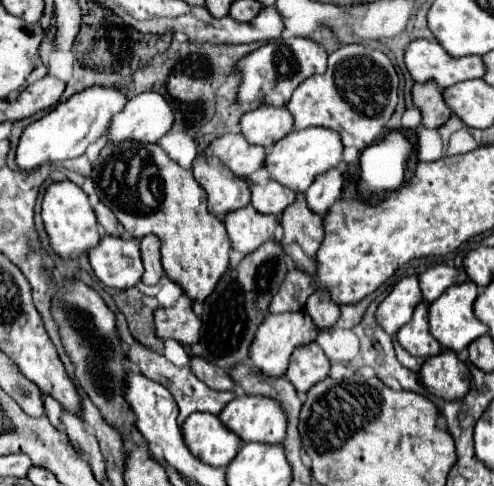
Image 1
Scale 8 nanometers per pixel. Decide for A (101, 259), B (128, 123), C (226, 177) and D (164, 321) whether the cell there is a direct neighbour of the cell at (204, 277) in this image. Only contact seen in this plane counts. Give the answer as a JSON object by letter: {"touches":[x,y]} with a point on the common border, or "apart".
{"A":{"touches":[133,236]},"B":{"touches":[132,141]},"C":{"touches":[206,196]},"D":{"touches":[189,297]}}

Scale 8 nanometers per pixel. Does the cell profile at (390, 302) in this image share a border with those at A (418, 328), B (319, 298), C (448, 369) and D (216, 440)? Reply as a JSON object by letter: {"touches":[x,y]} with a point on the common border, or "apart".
{"A":{"touches":[408,320]},"B":"apart","C":"apart","D":"apart"}

